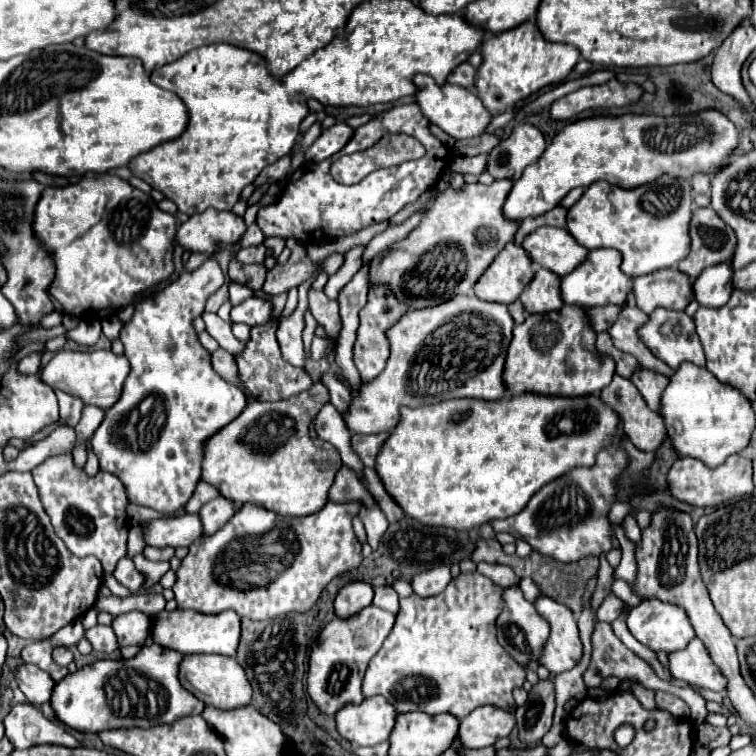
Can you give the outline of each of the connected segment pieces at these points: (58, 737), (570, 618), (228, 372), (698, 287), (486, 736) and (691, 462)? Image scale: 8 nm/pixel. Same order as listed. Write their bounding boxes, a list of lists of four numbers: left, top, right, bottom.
[[4,703,68,749],[534,597,582,675],[210,349,244,391],[694,263,734,307],[460,705,516,749],[668,455,754,507]]

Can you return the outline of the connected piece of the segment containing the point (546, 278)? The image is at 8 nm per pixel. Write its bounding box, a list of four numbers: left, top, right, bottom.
[520,269,564,313]

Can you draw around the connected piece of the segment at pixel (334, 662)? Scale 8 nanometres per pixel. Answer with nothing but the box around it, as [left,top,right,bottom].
[306,605,396,717]

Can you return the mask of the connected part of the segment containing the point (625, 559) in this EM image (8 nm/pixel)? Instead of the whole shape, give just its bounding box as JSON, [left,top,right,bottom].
[614,524,637,587]

